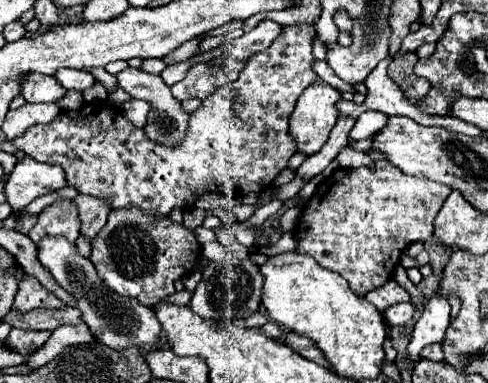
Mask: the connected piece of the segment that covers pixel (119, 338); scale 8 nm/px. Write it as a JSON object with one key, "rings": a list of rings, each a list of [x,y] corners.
{"rings":[[[44,237],[38,247],[38,261],[50,271],[54,281],[66,289],[74,299],[76,307],[82,313],[82,321],[88,325],[90,333],[96,341],[108,345],[114,351],[122,351],[126,347],[138,347],[144,355],[160,349],[160,323],[154,317],[154,309],[138,303],[132,297],[120,297],[110,291],[96,273],[96,267],[90,259],[78,253],[76,243],[70,243],[66,237]]]}

